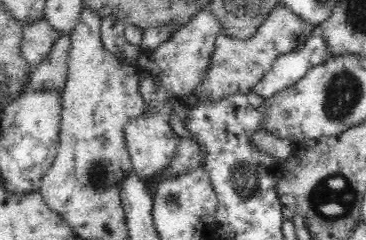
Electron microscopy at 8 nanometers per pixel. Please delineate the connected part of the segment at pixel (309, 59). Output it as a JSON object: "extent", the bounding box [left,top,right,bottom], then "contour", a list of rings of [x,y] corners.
{"extent":[253,29,332,99],"contour":[[[316,29],[304,46],[299,46],[296,51],[279,57],[274,62],[271,72],[262,76],[262,80],[253,91],[268,99],[284,90],[286,86],[296,84],[304,74],[313,67],[323,64],[330,56],[332,53],[328,51],[326,41]]]}

